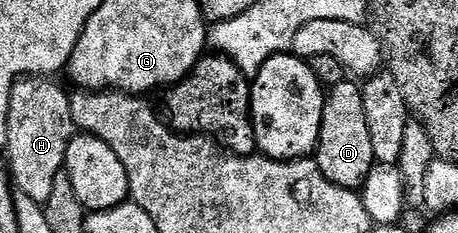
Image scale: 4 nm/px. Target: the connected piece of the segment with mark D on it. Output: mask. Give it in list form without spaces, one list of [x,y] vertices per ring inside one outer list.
[[[344,82],[328,89],[315,159],[317,169],[335,186],[361,190],[373,169],[375,152],[372,150],[367,115],[364,114],[362,89],[350,83],[353,82]]]

